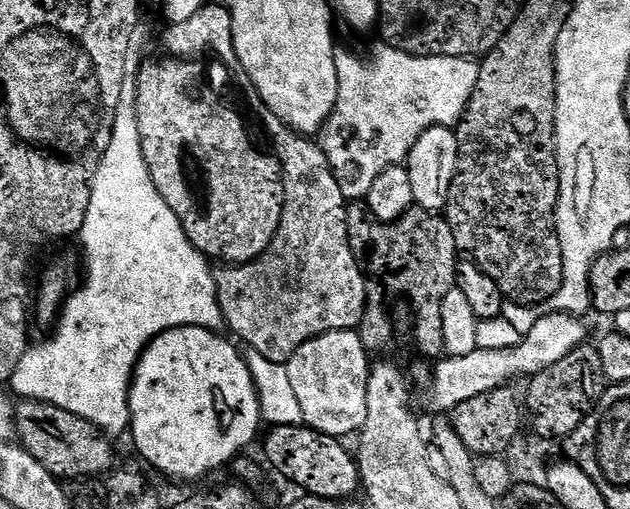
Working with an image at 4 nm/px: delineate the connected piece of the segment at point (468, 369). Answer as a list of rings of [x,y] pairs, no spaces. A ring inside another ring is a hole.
[[[546,313],[543,319],[534,323],[534,328],[522,336],[522,343],[510,351],[473,351],[468,357],[446,357],[437,364],[434,371],[434,384],[430,391],[434,394],[434,403],[440,410],[453,413],[464,401],[472,401],[472,397],[480,397],[480,393],[488,393],[497,387],[505,387],[517,375],[532,377],[548,365],[556,365],[563,357],[568,357],[572,349],[583,346],[587,342],[586,331],[582,328],[583,320],[565,313]]]

